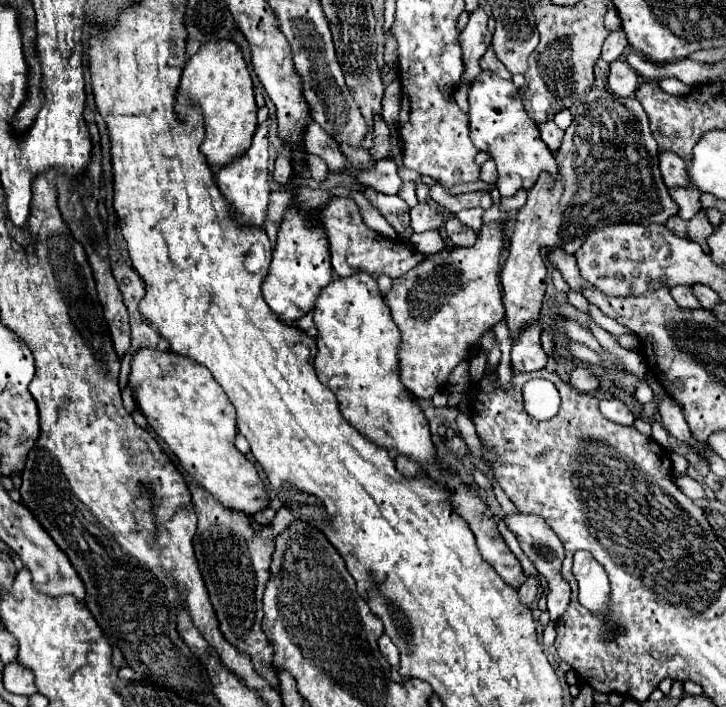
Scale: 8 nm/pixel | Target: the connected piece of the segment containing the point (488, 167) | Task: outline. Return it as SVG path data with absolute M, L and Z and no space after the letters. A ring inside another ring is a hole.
M488 160L488 162L482 164L482 174L480 174L480 178L482 178L484 182L496 184L496 180L498 180L498 170L496 170L496 162L494 162L494 160Z

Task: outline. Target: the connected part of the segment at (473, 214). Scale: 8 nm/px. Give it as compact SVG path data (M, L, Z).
M470 208L470 210L462 210L462 212L458 212L456 216L460 218L462 224L466 224L466 226L470 226L474 232L478 232L478 228L480 228L480 220L482 220L484 212L486 212L484 208Z

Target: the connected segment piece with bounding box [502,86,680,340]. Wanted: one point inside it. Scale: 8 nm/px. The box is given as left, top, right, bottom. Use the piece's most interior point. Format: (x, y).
(608, 171)

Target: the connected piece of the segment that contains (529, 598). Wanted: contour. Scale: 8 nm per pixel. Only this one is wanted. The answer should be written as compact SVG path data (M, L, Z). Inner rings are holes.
M538 576L526 578L526 582L518 588L518 592L520 592L522 602L524 602L526 606L530 606L530 604L534 602L534 598L538 596L538 592L540 592L540 578L538 578Z

